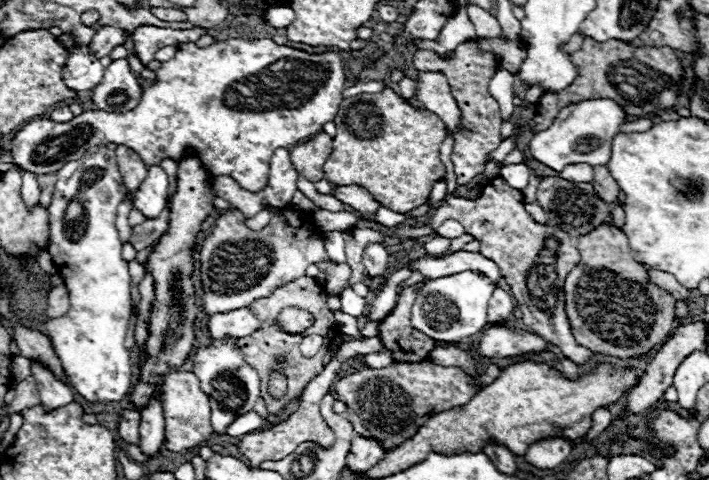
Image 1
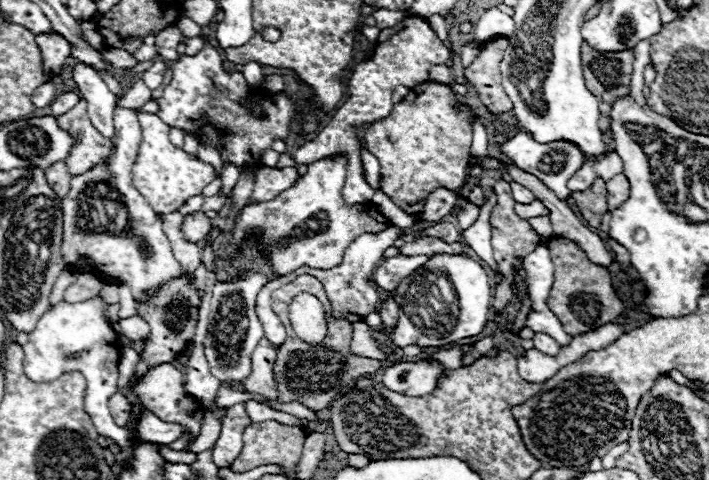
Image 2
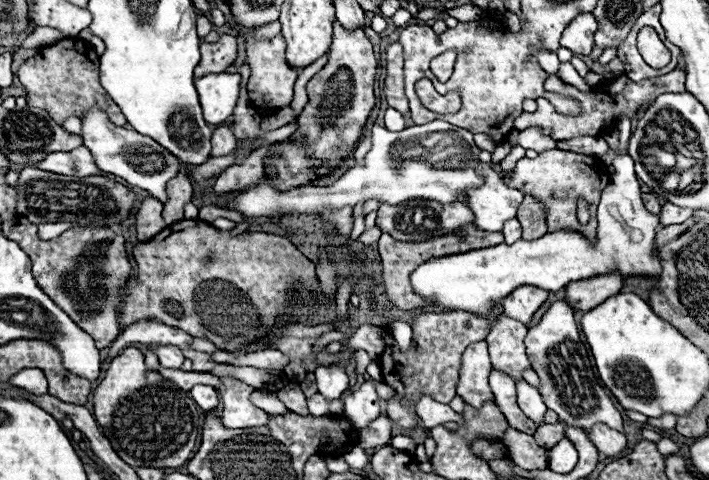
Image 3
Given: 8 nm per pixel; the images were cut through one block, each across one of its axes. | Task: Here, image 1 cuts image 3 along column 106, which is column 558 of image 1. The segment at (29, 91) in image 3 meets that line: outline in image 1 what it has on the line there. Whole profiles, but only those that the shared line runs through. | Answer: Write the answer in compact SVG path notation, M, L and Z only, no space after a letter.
M586 38L580 50L576 50L572 56L574 66L578 68L580 76L570 84L566 90L558 94L544 94L536 102L536 114L534 124L544 130L554 124L554 118L558 112L572 104L572 102L584 102L594 98L610 98L626 110L630 116L648 116L656 114L660 110L668 110L676 102L678 84L682 78L682 64L676 58L676 52L672 48L652 48L652 46L632 46L626 42L610 40L610 42L594 42L592 38Z

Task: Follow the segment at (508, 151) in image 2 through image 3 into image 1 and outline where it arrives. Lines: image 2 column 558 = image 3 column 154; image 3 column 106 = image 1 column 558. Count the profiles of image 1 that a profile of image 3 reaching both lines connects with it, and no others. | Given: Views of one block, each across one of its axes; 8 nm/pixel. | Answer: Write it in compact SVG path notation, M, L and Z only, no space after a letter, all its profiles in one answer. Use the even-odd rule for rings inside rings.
M602 98L602 100L586 100L580 104L570 104L562 108L556 122L548 130L534 134L528 148L538 162L546 164L556 172L560 172L568 164L580 164L580 162L586 162L590 166L604 166L610 160L610 144L612 144L612 138L620 132L622 122L626 122L626 112L612 100ZM582 140L588 140L588 142L594 140L596 146L588 152L580 152L578 144Z

